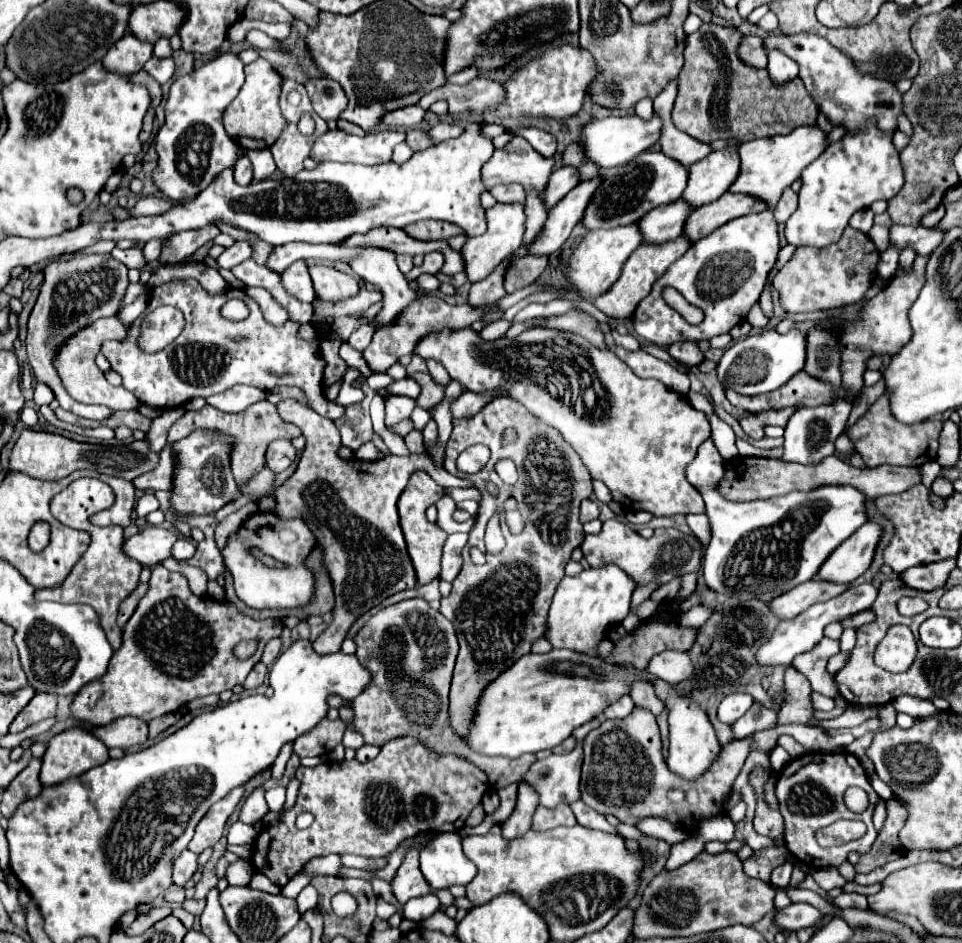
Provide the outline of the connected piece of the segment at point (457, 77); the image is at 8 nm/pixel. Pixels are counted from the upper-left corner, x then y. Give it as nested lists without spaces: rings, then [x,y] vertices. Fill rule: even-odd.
[[[468,67],[454,75],[447,77],[447,82],[457,85],[465,85],[476,78],[478,71],[476,67]]]

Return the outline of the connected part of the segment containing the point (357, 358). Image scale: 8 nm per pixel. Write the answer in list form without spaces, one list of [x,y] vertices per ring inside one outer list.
[[[342,343],[342,347],[340,347],[340,357],[346,361],[346,365],[348,365],[348,367],[356,367],[356,369],[362,373],[362,377],[372,375],[372,371],[370,371],[370,369],[368,369],[368,365],[364,363],[364,359],[362,359],[360,351],[352,349],[348,343]]]

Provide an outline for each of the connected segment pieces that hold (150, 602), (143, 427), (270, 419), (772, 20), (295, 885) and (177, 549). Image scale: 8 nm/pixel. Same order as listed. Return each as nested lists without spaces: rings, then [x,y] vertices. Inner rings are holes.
[[[156,565],[148,583],[148,591],[146,595],[140,599],[134,615],[128,619],[124,633],[122,633],[122,645],[118,651],[114,651],[108,671],[84,685],[72,705],[72,719],[78,723],[88,723],[88,725],[108,725],[118,717],[138,717],[144,721],[152,721],[160,715],[172,713],[178,707],[186,705],[188,701],[196,699],[196,697],[204,697],[210,693],[222,693],[226,689],[232,689],[236,685],[242,685],[246,675],[250,673],[250,669],[260,661],[262,649],[264,645],[272,639],[278,637],[282,631],[282,627],[274,627],[274,619],[266,619],[266,621],[254,621],[246,615],[242,615],[232,603],[224,605],[214,601],[212,597],[198,597],[190,591],[188,581],[180,575],[180,573],[172,573],[168,569],[164,569],[162,565]],[[254,639],[258,641],[258,649],[252,657],[248,659],[238,659],[234,655],[234,647],[240,641],[248,641]]]
[[[112,411],[112,415],[108,419],[102,421],[102,425],[106,427],[120,427],[120,425],[126,425],[130,429],[140,429],[140,431],[148,431],[150,427],[150,419],[140,415],[138,411]]]
[[[260,401],[260,403],[254,403],[254,405],[250,405],[246,411],[236,413],[236,415],[218,411],[218,409],[212,407],[212,405],[204,405],[204,407],[198,409],[198,411],[186,411],[186,413],[170,427],[168,443],[174,443],[176,439],[182,439],[184,435],[190,435],[192,429],[198,429],[198,427],[218,429],[218,431],[222,431],[222,433],[226,433],[226,435],[236,437],[236,449],[232,449],[232,473],[234,473],[238,491],[242,491],[242,487],[262,469],[262,465],[264,465],[264,451],[266,451],[266,447],[268,447],[274,439],[292,439],[292,437],[300,435],[300,429],[298,429],[296,425],[286,423],[286,421],[278,415],[276,405],[272,405],[270,401]]]
[[[768,11],[768,13],[758,21],[758,27],[760,27],[760,29],[764,29],[766,33],[776,31],[776,29],[778,29],[778,19],[776,19],[776,15],[774,15],[772,11]]]
[[[328,855],[328,857],[316,857],[312,861],[306,863],[306,867],[294,875],[282,889],[282,895],[286,897],[296,897],[300,893],[300,889],[304,889],[310,881],[318,875],[333,875],[338,877],[340,869],[343,867],[338,855]]]
[[[178,539],[174,543],[174,547],[172,547],[172,557],[178,559],[178,561],[186,561],[186,559],[190,559],[194,555],[194,551],[196,551],[196,545],[192,541]]]

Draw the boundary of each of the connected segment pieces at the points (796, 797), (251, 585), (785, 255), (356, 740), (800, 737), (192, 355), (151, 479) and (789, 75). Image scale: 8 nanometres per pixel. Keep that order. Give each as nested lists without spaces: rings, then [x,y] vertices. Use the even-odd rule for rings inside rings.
[[[806,753],[798,759],[794,759],[784,771],[780,773],[780,779],[776,783],[776,797],[780,803],[780,813],[784,817],[786,825],[786,847],[792,851],[794,857],[798,857],[806,865],[828,865],[828,867],[840,867],[842,863],[848,861],[848,855],[854,851],[858,855],[866,855],[874,841],[876,841],[876,829],[872,825],[872,815],[874,815],[874,803],[878,799],[876,791],[868,783],[868,777],[864,773],[864,767],[858,763],[858,757],[852,753]],[[848,787],[860,787],[868,789],[868,815],[866,811],[860,813],[860,821],[866,823],[868,831],[864,837],[858,841],[852,841],[852,845],[842,845],[842,847],[820,847],[814,839],[816,829],[830,825],[832,821],[838,819],[856,819],[858,813],[850,811],[844,803],[844,793]]]
[[[254,513],[250,515],[238,531],[234,531],[226,547],[222,549],[224,565],[234,575],[236,595],[254,609],[272,609],[278,605],[280,609],[294,609],[304,607],[314,597],[316,591],[316,577],[314,571],[306,567],[306,557],[316,545],[316,537],[310,527],[302,519],[280,519],[274,513]],[[252,549],[260,549],[262,553],[270,555],[272,559],[284,563],[284,567],[268,567],[252,555]]]
[[[790,244],[780,249],[777,260],[769,273],[770,279],[773,279],[776,273],[789,261],[795,250],[796,247]]]
[[[348,727],[346,733],[344,733],[342,745],[344,745],[344,747],[350,747],[350,749],[360,749],[360,747],[364,745],[364,739],[362,739],[360,733],[356,733],[352,727]]]
[[[788,724],[786,731],[785,734],[792,736],[805,748],[806,752],[832,752],[838,746],[848,746],[855,740],[849,733],[829,737],[818,727],[802,724]]]
[[[172,279],[154,287],[146,311],[160,305],[178,307],[186,319],[186,327],[166,349],[154,355],[138,349],[136,337],[140,333],[140,321],[144,315],[140,315],[128,327],[126,339],[106,341],[100,349],[110,361],[112,369],[122,377],[122,385],[132,391],[140,403],[168,409],[184,405],[192,397],[210,397],[222,393],[238,383],[260,387],[264,391],[270,391],[276,385],[296,385],[308,395],[308,405],[316,413],[328,419],[338,419],[344,415],[342,405],[330,403],[322,395],[322,375],[326,363],[306,341],[298,337],[298,323],[286,321],[280,327],[268,325],[258,303],[252,301],[244,291],[228,289],[226,293],[210,295],[196,279]],[[228,299],[242,299],[250,309],[248,319],[228,321],[220,317],[220,307]],[[268,371],[274,371],[274,375],[268,375]]]
[[[164,447],[160,453],[160,463],[156,465],[156,469],[136,477],[132,481],[132,485],[136,489],[152,489],[152,491],[164,489],[164,491],[168,491],[168,483],[172,483],[172,459],[170,459],[170,455],[172,455],[172,451],[168,451],[168,447]]]
[[[772,49],[768,53],[768,67],[766,69],[772,75],[774,83],[784,83],[784,81],[794,79],[798,75],[798,63],[776,49]]]

